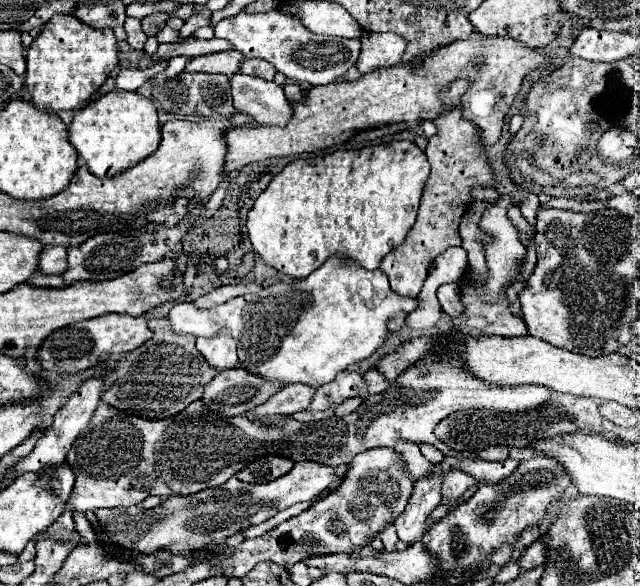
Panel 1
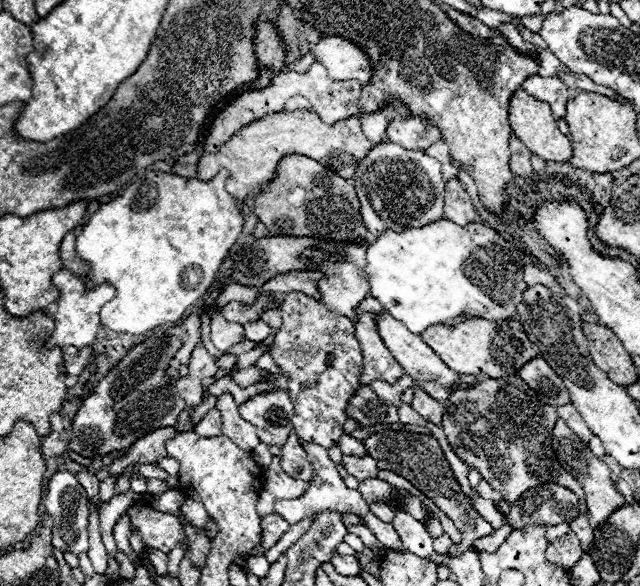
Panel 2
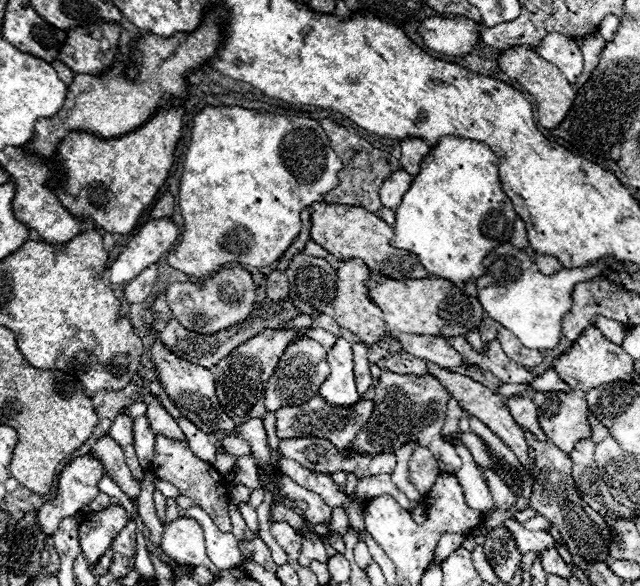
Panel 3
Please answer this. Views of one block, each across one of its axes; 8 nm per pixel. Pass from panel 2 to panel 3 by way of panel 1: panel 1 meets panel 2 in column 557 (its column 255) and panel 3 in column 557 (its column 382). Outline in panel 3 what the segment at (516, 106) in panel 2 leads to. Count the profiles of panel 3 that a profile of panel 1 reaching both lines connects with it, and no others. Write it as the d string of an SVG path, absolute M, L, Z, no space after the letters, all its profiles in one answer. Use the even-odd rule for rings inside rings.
M518 46L518 48L508 48L498 58L498 66L504 74L508 74L512 80L516 80L532 96L532 100L536 102L538 122L544 128L556 128L566 118L566 114L576 98L576 90L572 88L572 84L564 78L564 74L554 64L542 60L532 48Z

